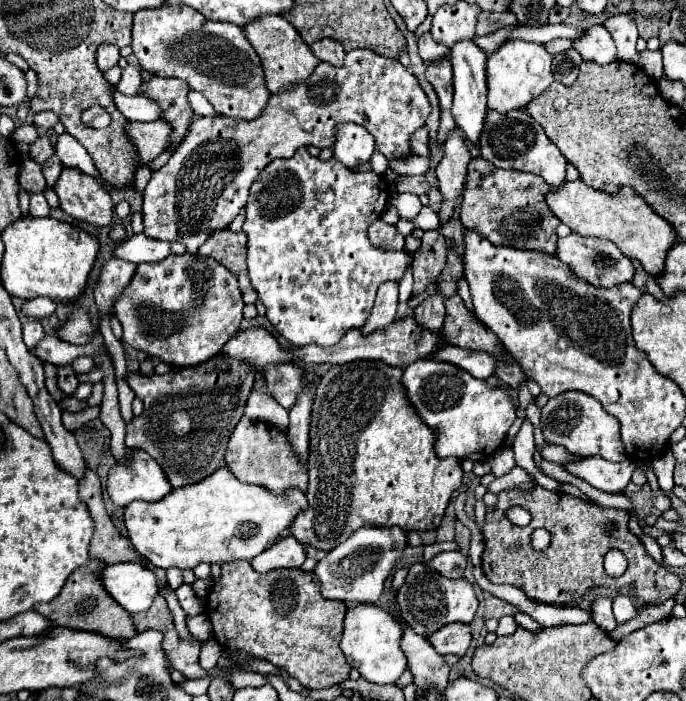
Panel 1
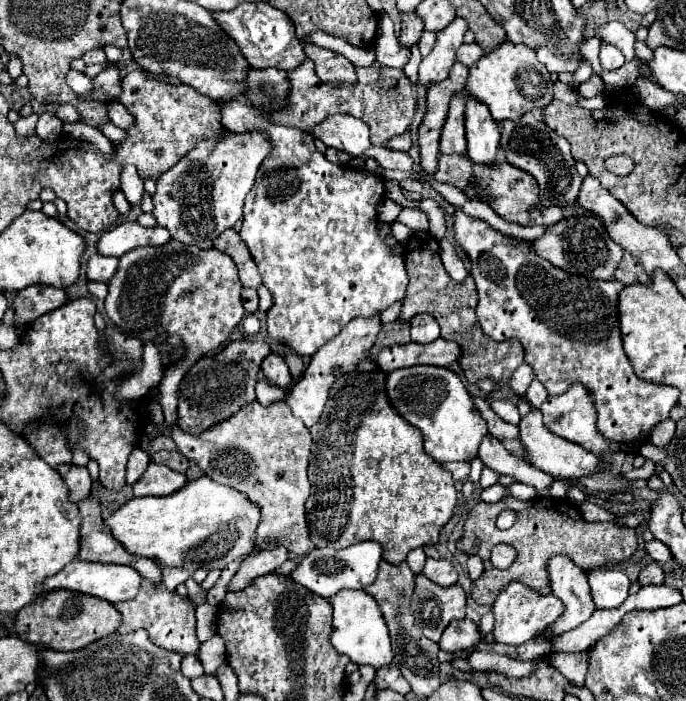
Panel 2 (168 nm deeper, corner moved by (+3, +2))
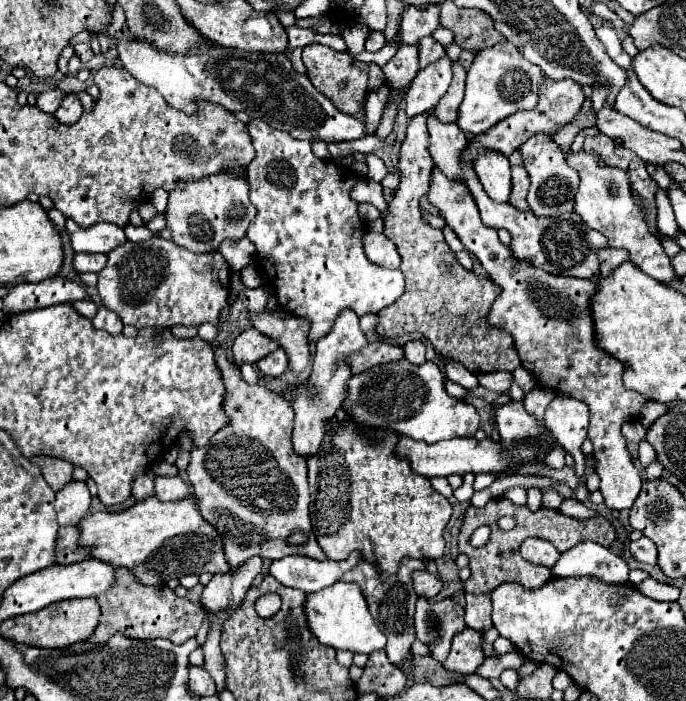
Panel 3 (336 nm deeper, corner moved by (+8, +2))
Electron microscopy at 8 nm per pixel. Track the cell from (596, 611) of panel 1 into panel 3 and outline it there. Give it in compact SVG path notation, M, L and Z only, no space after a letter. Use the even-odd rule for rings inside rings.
M526 539L522 545L520 545L520 555L530 561L530 563L536 563L536 565L544 565L548 569L554 567L554 563L558 561L560 553L556 551L556 547L546 541L546 539Z

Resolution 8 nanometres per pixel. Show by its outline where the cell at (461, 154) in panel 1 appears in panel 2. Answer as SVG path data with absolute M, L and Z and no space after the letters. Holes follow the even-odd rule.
M463 93L455 95L449 105L449 115L441 133L441 147L443 155L467 155L467 141L465 141L465 127L463 127L463 107L465 97Z

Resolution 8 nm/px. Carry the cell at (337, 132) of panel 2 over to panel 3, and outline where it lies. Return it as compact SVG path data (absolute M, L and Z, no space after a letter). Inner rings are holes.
M122 35L116 39L116 51L122 59L122 65L144 85L158 89L158 93L166 99L168 105L178 107L186 115L196 115L198 101L210 101L216 105L226 107L228 111L246 111L250 117L264 119L270 127L280 131L288 131L294 139L308 139L308 141L352 141L364 135L364 125L360 119L338 111L320 91L314 89L308 75L300 75L294 71L288 55L260 55L252 51L232 51L222 45L200 45L186 55L168 55L162 49L156 49L146 39L136 39L134 35Z

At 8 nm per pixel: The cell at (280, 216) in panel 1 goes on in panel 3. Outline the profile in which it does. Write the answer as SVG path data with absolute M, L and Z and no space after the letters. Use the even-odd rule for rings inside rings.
M262 119L250 121L248 131L256 149L256 159L248 165L250 201L258 209L258 215L250 223L246 237L256 245L258 267L264 279L276 289L280 305L292 315L310 321L310 343L316 343L330 331L342 309L352 309L362 317L392 305L404 293L404 275L402 271L372 263L364 253L362 237L366 225L358 217L358 203L350 197L350 189L360 175L332 159L318 159L312 153L310 141L300 141L284 131L272 129Z

